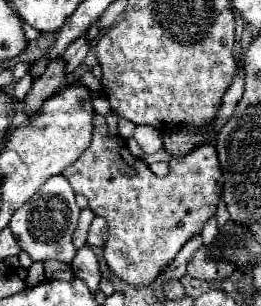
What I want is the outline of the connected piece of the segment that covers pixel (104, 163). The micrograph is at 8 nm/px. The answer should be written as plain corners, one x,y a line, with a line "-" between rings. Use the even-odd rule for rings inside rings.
94,114
92,126
90,146
64,170
64,176
74,192
88,198
88,208
96,216
106,218
108,240
104,244
104,258
110,270
130,284
146,286
172,262
180,246
216,214
224,184
216,146
206,142
180,158
172,158
168,176
158,178
144,160
130,154
122,136
108,134
102,114

